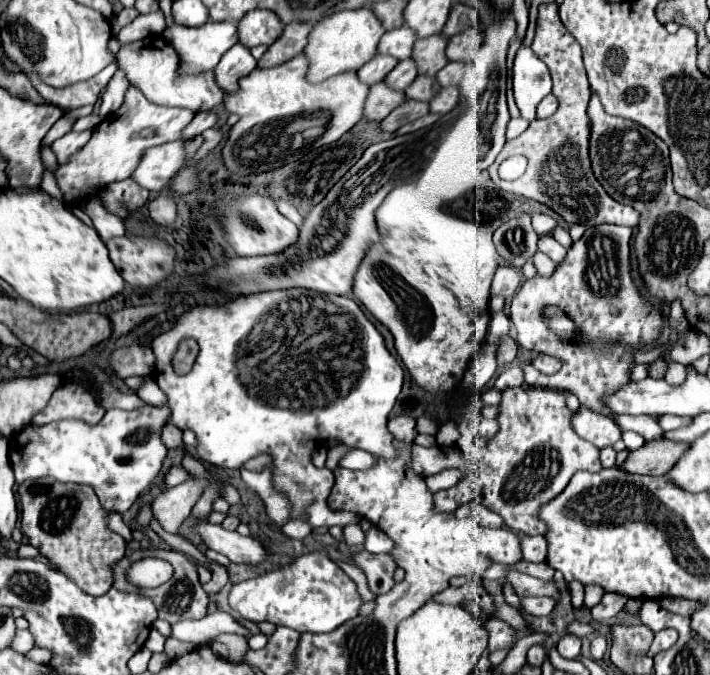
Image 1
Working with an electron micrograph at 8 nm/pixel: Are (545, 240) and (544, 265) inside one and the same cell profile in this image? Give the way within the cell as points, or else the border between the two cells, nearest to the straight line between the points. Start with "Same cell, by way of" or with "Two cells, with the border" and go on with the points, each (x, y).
Two cells, with the border (539, 250), (542, 253), (548, 255), (548, 257), (550, 257), (550, 259), (552, 259), (552, 261), (557, 264)

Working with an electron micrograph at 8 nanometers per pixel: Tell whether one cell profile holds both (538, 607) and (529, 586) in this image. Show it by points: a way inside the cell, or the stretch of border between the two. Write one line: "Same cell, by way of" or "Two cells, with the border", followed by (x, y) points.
Two cells, with the border (521, 598), (523, 596), (550, 596), (557, 600)

